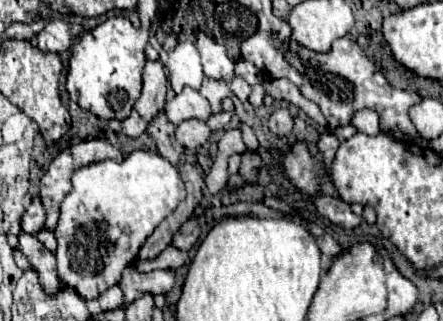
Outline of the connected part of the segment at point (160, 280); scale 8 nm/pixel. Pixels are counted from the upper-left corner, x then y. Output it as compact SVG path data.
M127 268L123 272L123 278L119 282L125 304L131 304L143 294L167 294L175 284L175 272L173 270L153 270L147 274L137 272L135 268Z

